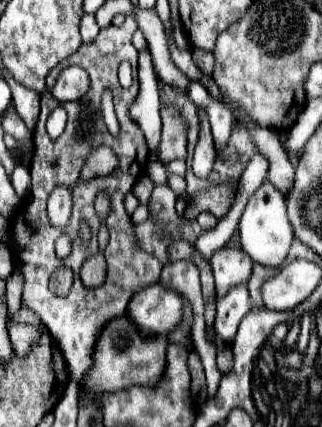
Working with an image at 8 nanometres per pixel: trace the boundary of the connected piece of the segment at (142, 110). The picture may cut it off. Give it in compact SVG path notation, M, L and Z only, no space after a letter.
M147 51L139 53L139 95L129 105L129 115L133 123L139 125L139 129L145 135L149 153L155 153L161 139L161 127L159 127L159 87L153 73L151 55Z

